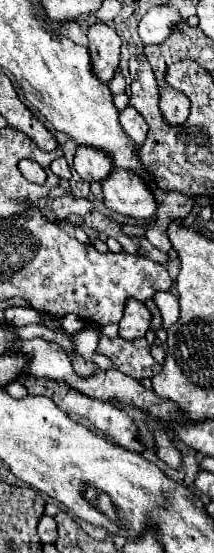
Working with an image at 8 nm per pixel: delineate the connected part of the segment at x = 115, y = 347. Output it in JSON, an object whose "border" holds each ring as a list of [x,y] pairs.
{"border":[[[102,336],[96,352],[110,358],[114,370],[120,370],[126,376],[132,376],[134,380],[142,380],[142,378],[160,374],[160,368],[162,368],[162,364],[158,364],[152,358],[146,338],[128,342],[122,338]]]}

